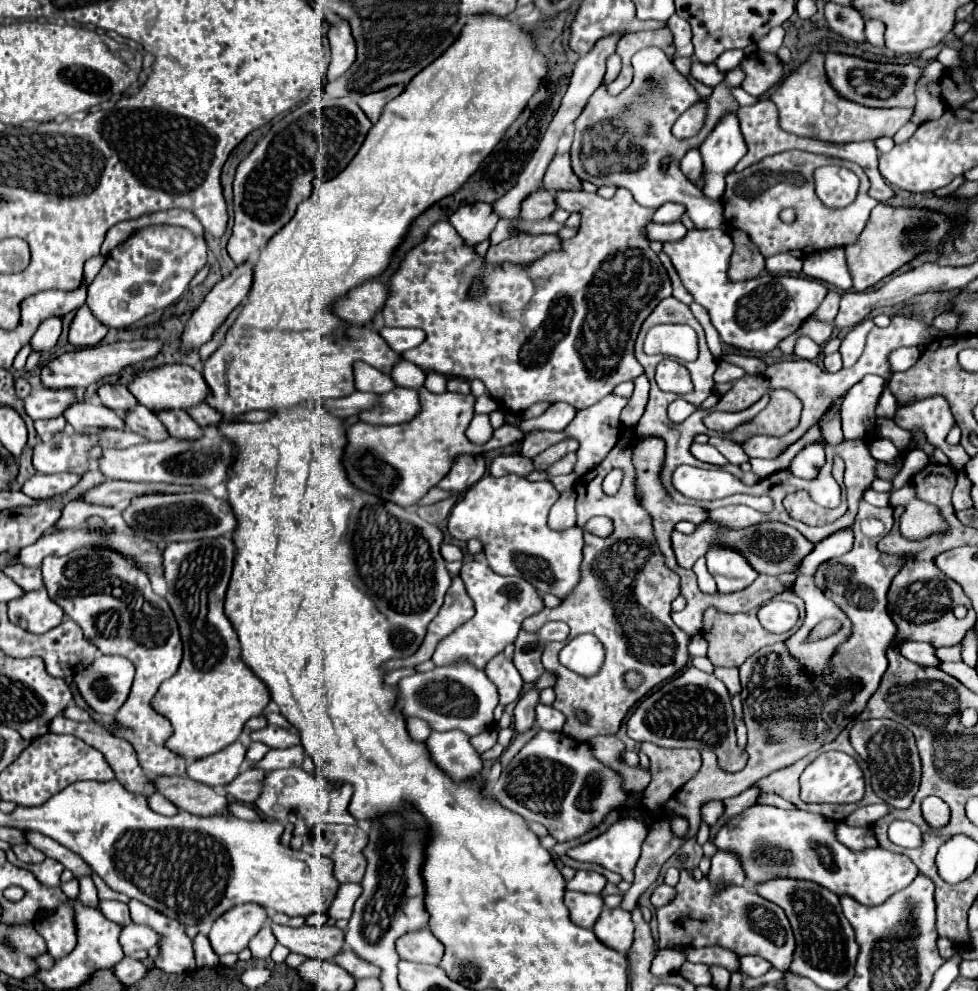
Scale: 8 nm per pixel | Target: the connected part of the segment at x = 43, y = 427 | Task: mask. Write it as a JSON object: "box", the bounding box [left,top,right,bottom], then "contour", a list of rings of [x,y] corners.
{"box":[34,417,66,435],"contour":[[[54,417],[54,419],[44,419],[44,421],[36,421],[36,423],[34,423],[38,435],[58,433],[60,429],[64,429],[64,425],[66,425],[66,419],[64,419],[64,417]]]}

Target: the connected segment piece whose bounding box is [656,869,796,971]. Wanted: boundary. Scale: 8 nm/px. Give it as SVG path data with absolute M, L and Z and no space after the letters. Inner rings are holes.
M686 869L680 871L674 899L668 905L656 909L656 919L658 919L660 949L722 945L726 949L732 949L740 957L742 955L764 957L776 969L784 971L792 961L796 945L788 919L778 905L770 903L758 893L748 891L746 887L730 883L716 887L714 883L710 883L706 875L698 881ZM674 925L678 925L680 929L670 931Z

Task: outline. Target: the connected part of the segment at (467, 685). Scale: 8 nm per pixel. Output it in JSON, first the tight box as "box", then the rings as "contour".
{"box":[398,659,498,737],"contour":[[[466,659],[454,661],[446,667],[436,667],[428,673],[416,673],[404,677],[398,683],[398,713],[408,717],[424,719],[432,731],[464,731],[468,737],[488,731],[494,723],[494,707],[498,705],[496,685],[486,677],[482,669],[476,669]]]}

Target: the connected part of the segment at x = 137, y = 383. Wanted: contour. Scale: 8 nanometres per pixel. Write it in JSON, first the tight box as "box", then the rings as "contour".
{"box":[128,363,208,411],"contour":[[[166,363],[160,367],[138,371],[132,377],[132,381],[128,383],[128,389],[138,399],[138,403],[146,405],[152,411],[160,411],[160,409],[182,409],[182,411],[186,411],[192,405],[202,403],[208,395],[208,385],[204,383],[202,373],[196,371],[194,367],[182,365],[182,363]]]}

